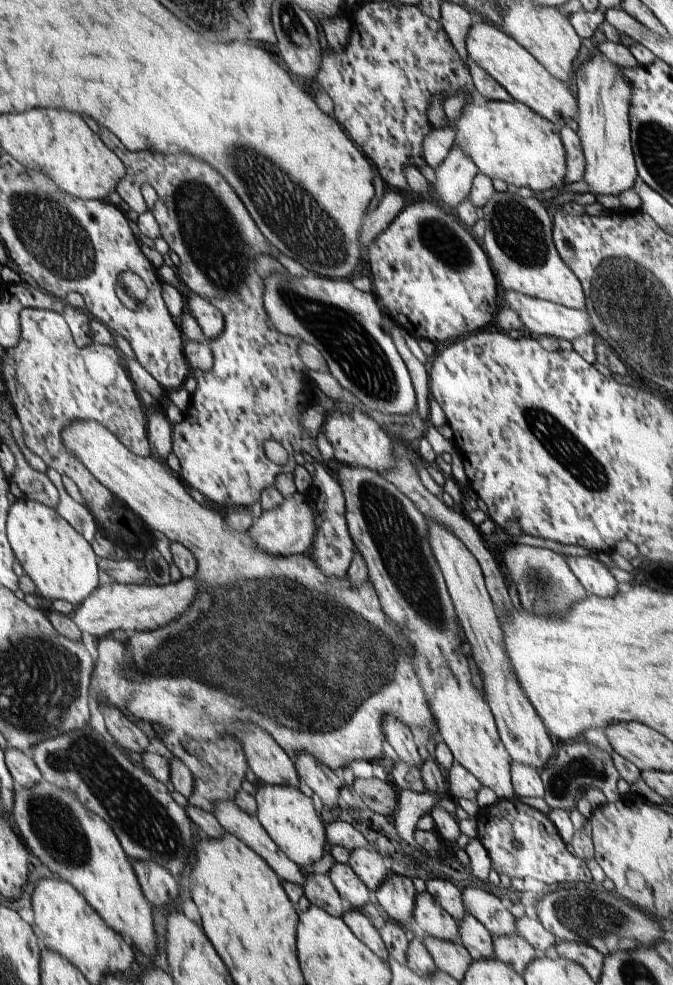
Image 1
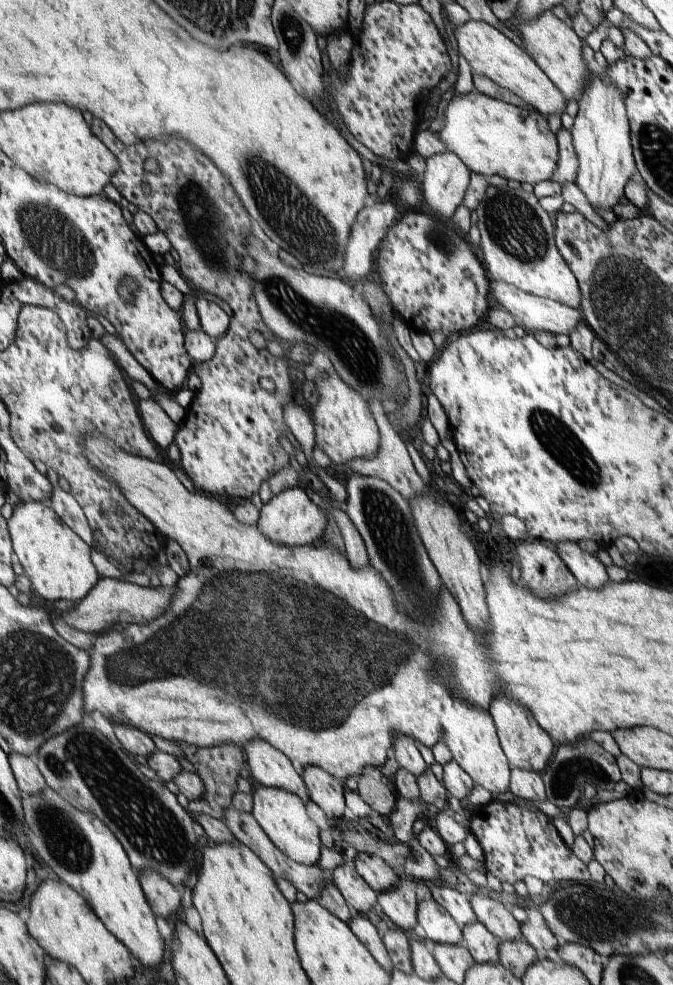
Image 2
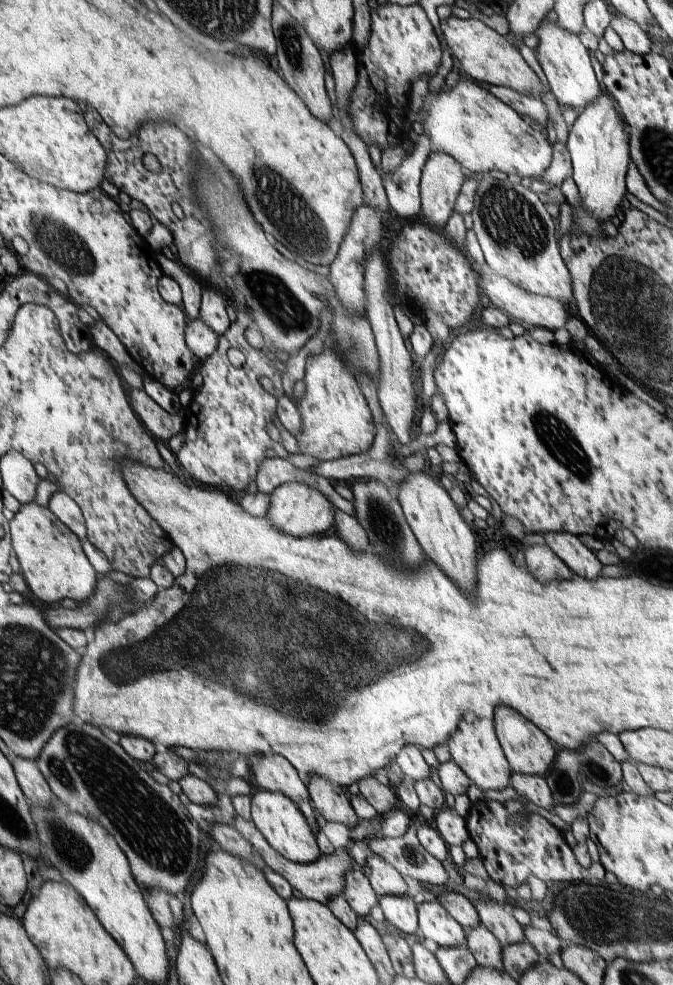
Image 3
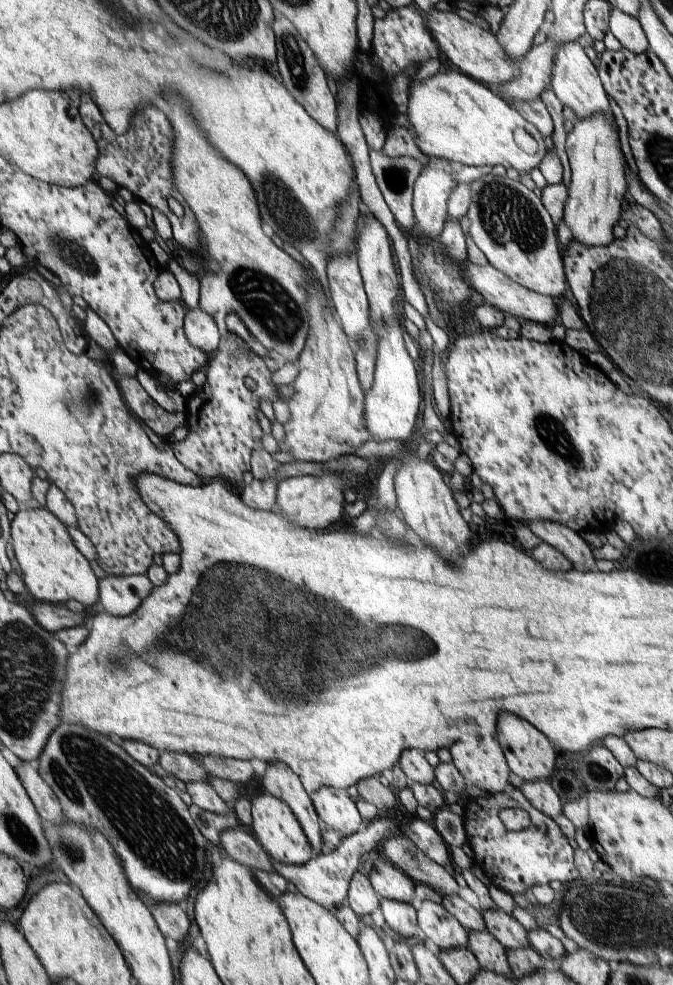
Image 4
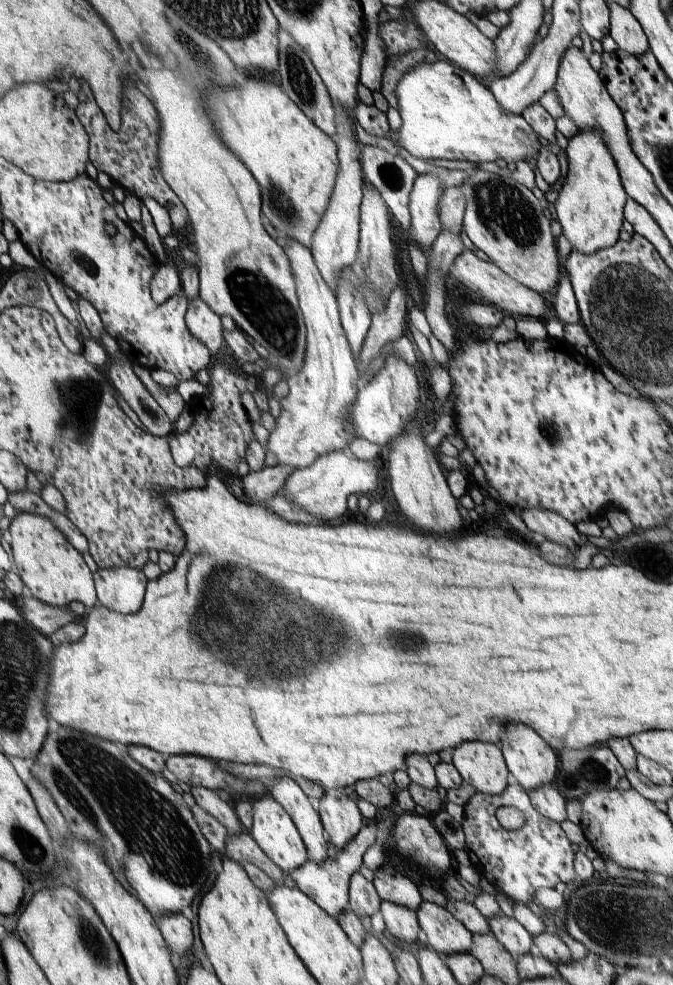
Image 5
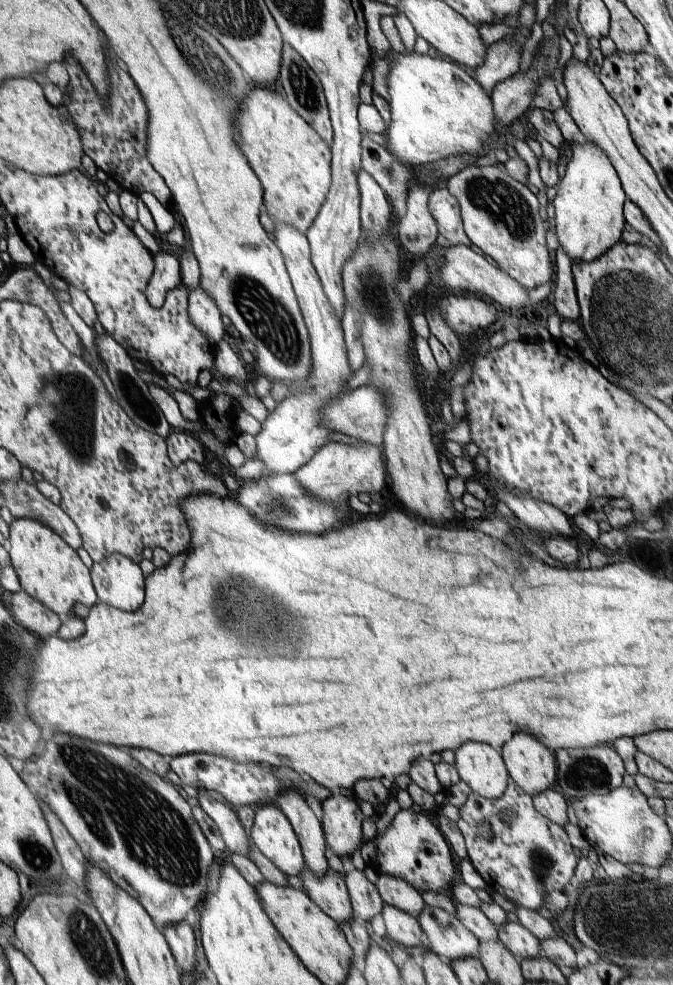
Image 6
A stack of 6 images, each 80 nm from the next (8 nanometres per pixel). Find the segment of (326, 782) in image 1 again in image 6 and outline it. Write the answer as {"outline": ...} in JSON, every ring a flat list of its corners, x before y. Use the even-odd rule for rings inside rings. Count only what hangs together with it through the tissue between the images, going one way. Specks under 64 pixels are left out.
{"outline":[[339,791,321,802,321,825,325,839,334,852,347,862,350,854,360,849,362,821,365,816,354,797,346,797]]}

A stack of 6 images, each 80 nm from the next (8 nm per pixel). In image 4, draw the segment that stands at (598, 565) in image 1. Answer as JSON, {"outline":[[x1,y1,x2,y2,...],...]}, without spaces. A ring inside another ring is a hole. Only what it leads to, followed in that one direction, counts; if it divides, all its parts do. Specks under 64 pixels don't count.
{"outline":[[530,520,525,524,544,543,558,548,572,565,584,564,588,571,594,569,596,559,592,555,591,547,572,528,550,520]]}

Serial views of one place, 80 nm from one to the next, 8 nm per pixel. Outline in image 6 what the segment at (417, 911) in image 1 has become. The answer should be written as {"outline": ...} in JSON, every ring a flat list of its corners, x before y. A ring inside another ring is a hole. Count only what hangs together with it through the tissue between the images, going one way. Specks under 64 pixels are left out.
{"outline":[[426,904,417,919,430,940,429,950,434,951,441,959,451,962,477,956,480,941,456,915]]}

